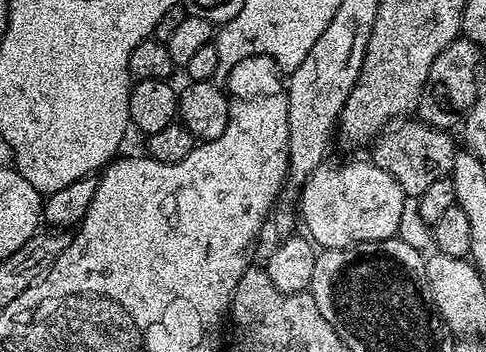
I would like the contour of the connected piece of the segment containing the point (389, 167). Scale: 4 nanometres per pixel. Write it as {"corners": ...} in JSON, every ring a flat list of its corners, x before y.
{"corners":[[403,121,392,126,374,140,373,161,381,169,385,169,385,173,389,173,389,177,393,177,397,185,401,185,404,196,418,197,425,193,425,189,429,189,429,185,433,185,433,181,441,181,450,176,457,146,455,147,448,132,431,127,422,121,407,122,411,121]]}

